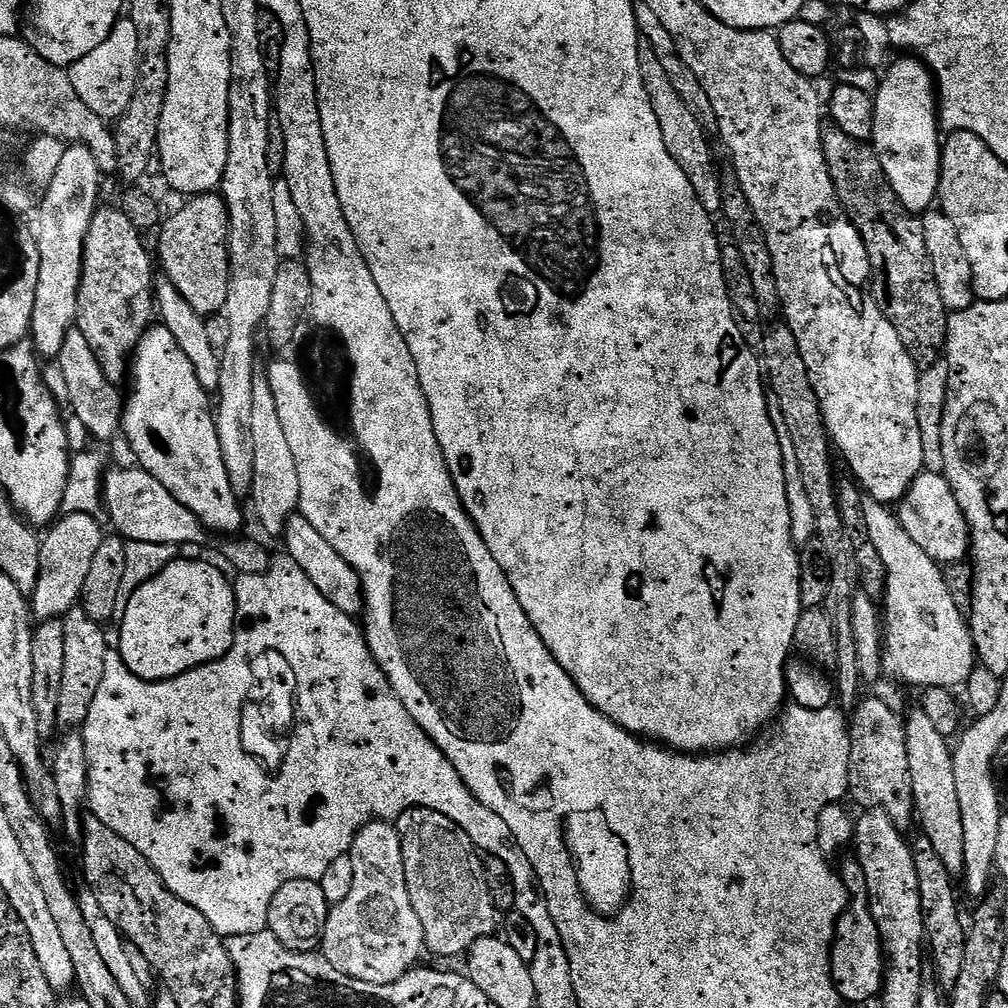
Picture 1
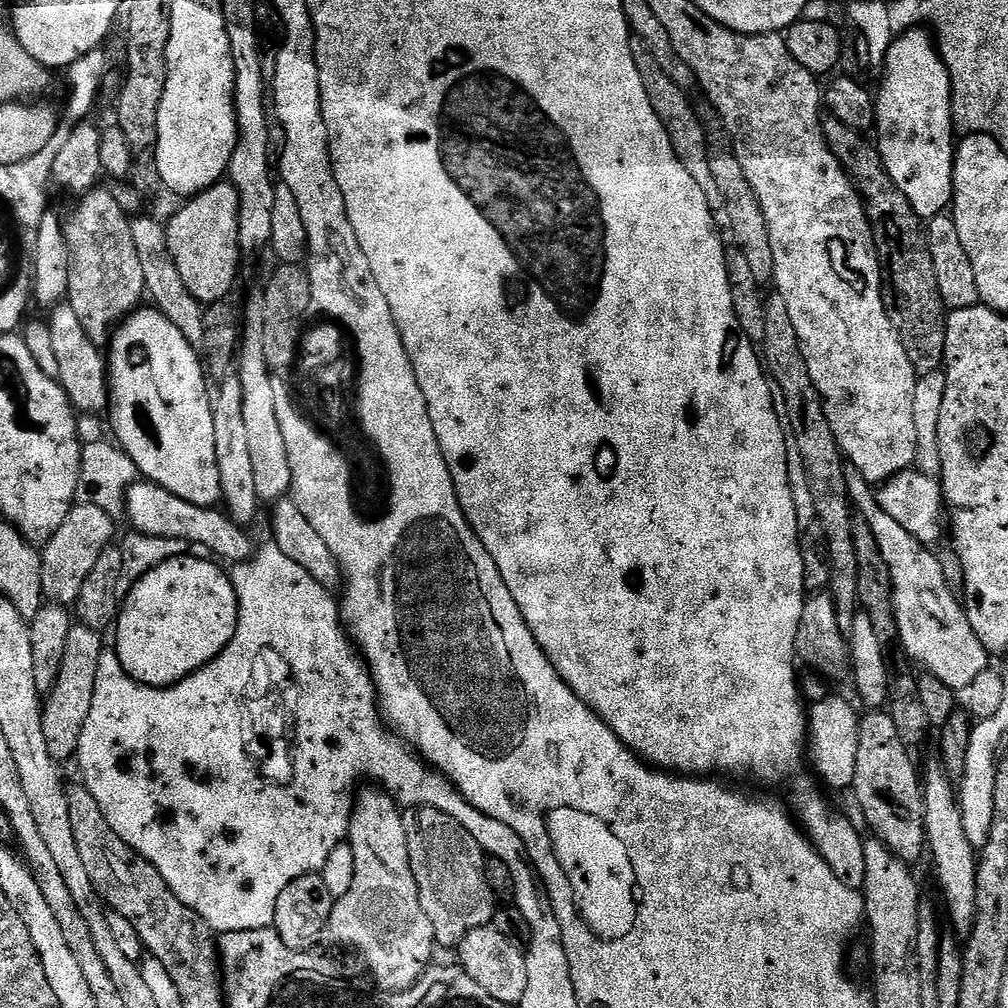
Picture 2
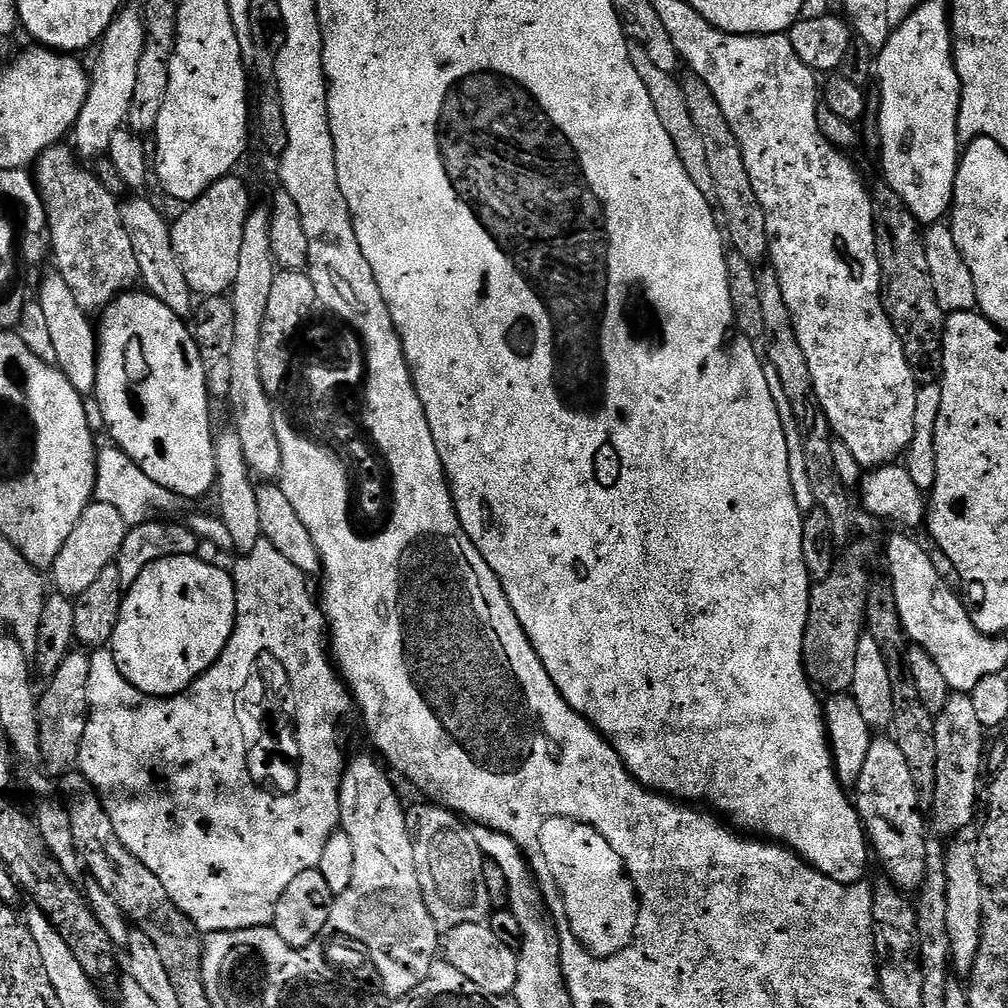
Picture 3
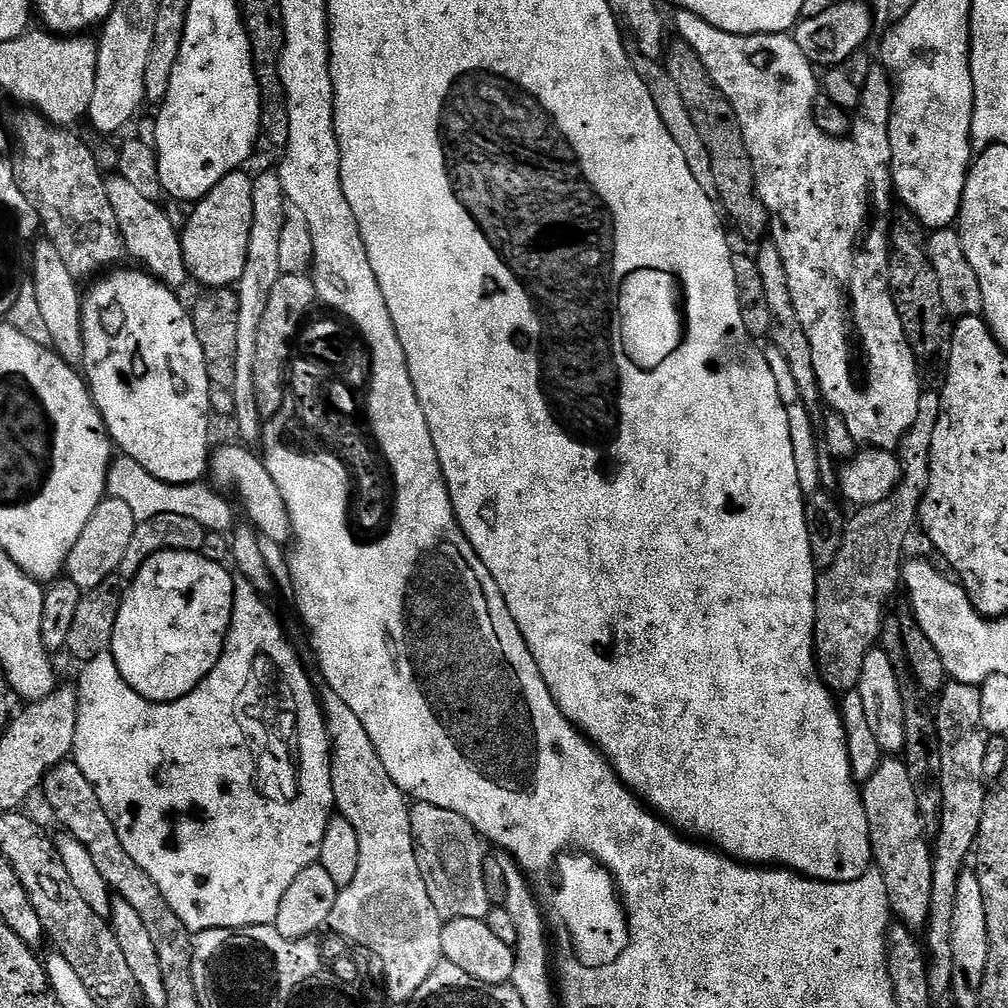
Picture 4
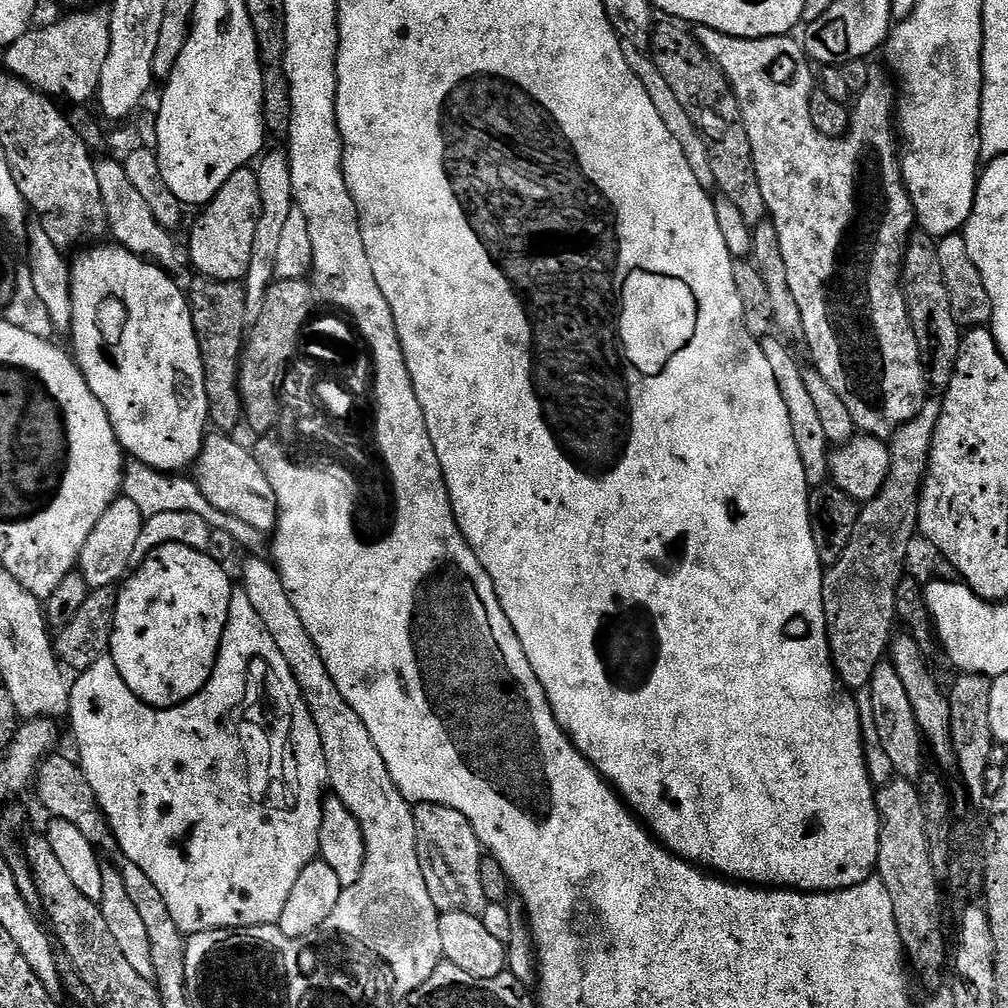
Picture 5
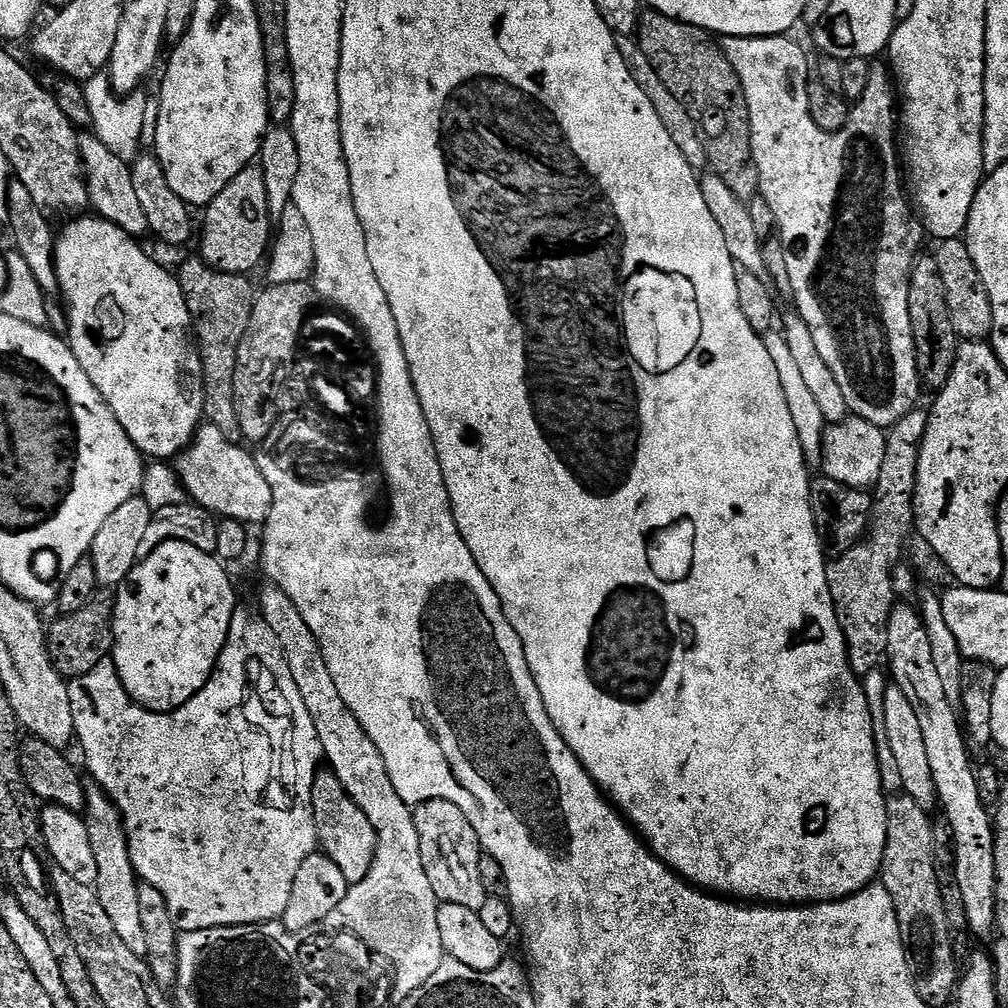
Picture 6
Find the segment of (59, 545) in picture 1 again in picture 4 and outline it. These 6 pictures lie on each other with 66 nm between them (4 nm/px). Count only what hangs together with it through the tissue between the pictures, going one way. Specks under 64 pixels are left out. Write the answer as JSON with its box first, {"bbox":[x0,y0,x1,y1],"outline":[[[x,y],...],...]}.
{"bbox":[66,498,137,590],"outline":[[[105,498],[90,514],[90,522],[86,522],[86,530],[74,542],[74,550],[70,550],[66,565],[66,576],[82,590],[97,588],[102,582],[113,579],[122,566],[122,558],[126,558],[126,550],[130,550],[130,538],[134,538],[137,520],[133,510],[126,503]]]}

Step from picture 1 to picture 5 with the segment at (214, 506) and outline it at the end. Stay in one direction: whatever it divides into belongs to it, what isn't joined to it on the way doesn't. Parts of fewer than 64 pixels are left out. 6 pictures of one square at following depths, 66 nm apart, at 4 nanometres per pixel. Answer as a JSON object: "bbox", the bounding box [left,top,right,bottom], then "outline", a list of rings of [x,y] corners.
{"bbox":[70,242,210,473],"outline":[[[115,242],[85,247],[80,254],[70,264],[73,296],[70,336],[76,365],[98,402],[102,402],[125,453],[133,461],[145,463],[160,472],[183,473],[199,458],[206,439],[204,427],[207,429],[210,424],[206,378],[189,297],[161,265],[136,256]]]}

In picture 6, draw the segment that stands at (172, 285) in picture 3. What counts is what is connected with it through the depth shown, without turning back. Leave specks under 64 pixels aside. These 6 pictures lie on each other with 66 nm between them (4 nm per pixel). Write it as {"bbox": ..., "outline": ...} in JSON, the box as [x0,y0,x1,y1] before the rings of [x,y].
{"bbox":[80,134,148,238],"outline":[[[95,134],[80,136],[80,161],[84,167],[84,181],[88,187],[88,202],[94,209],[95,215],[114,222],[114,226],[126,230],[126,234],[137,238],[143,237],[148,232],[148,223],[134,191],[130,164],[118,154],[114,154],[109,147],[104,146]]]}

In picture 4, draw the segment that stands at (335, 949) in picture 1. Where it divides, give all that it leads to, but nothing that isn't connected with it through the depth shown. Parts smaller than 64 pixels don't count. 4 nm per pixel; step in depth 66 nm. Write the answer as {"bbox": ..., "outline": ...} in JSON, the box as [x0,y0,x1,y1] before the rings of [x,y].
{"bbox":[319,690,442,1000],"outline":[[[330,690],[319,693],[320,707],[324,709],[324,721],[328,727],[328,739],[332,742],[332,789],[336,799],[339,815],[354,826],[354,834],[358,834],[358,874],[354,874],[354,882],[350,886],[339,889],[334,902],[334,910],[330,910],[332,924],[340,928],[340,932],[348,932],[348,936],[356,936],[356,940],[364,940],[364,944],[372,944],[380,956],[384,956],[384,964],[388,964],[388,976],[392,976],[392,996],[403,1000],[404,996],[412,996],[416,984],[428,976],[428,968],[436,964],[436,952],[442,950],[442,930],[438,910],[434,910],[434,902],[430,902],[430,894],[426,894],[426,882],[422,882],[422,870],[416,857],[416,841],[412,839],[412,823],[410,822],[410,804],[403,790],[396,785],[394,778],[382,766],[382,758],[374,750],[374,742],[370,742],[370,734],[366,734],[366,726]]]}

